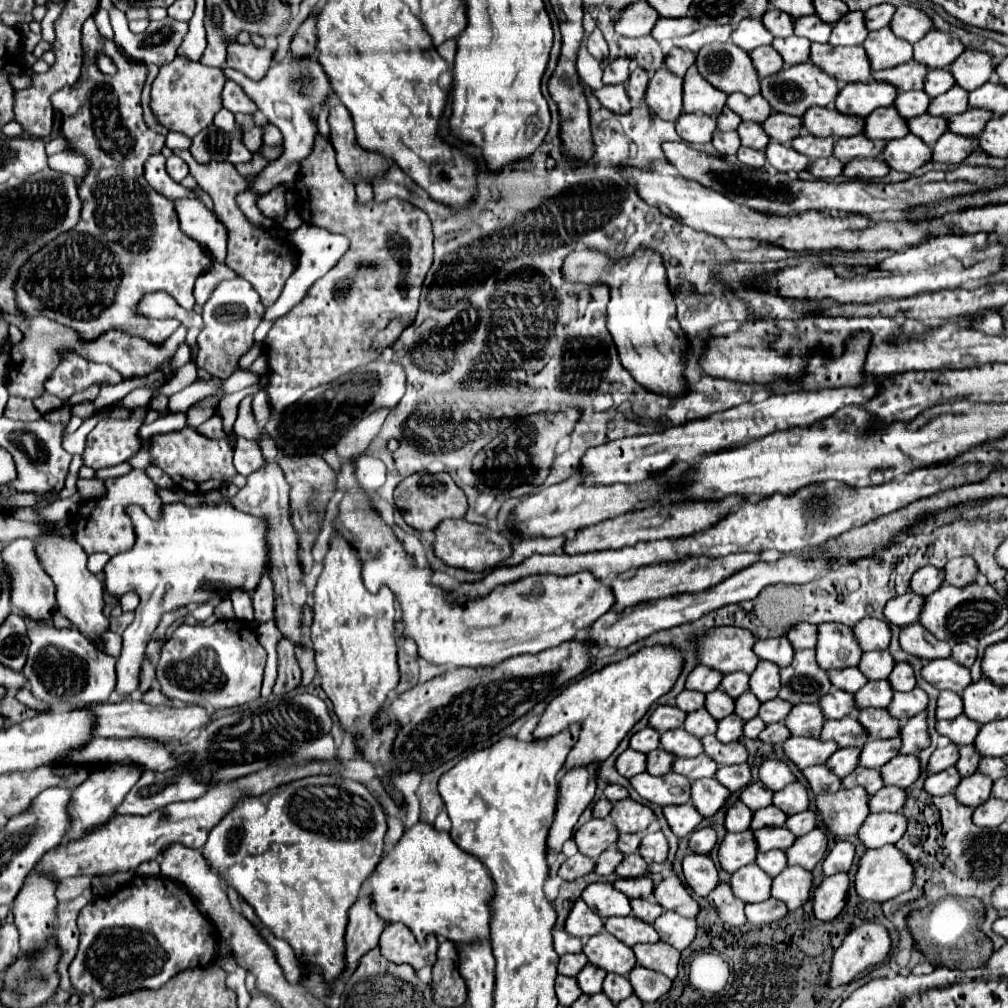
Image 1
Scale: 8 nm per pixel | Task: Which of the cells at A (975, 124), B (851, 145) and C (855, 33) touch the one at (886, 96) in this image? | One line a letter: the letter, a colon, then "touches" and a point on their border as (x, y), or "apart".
A: apart
B: apart
C: apart

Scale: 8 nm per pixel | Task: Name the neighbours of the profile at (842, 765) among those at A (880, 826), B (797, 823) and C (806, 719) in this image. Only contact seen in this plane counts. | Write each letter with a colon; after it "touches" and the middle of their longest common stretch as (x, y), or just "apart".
A: apart
B: apart
C: apart

